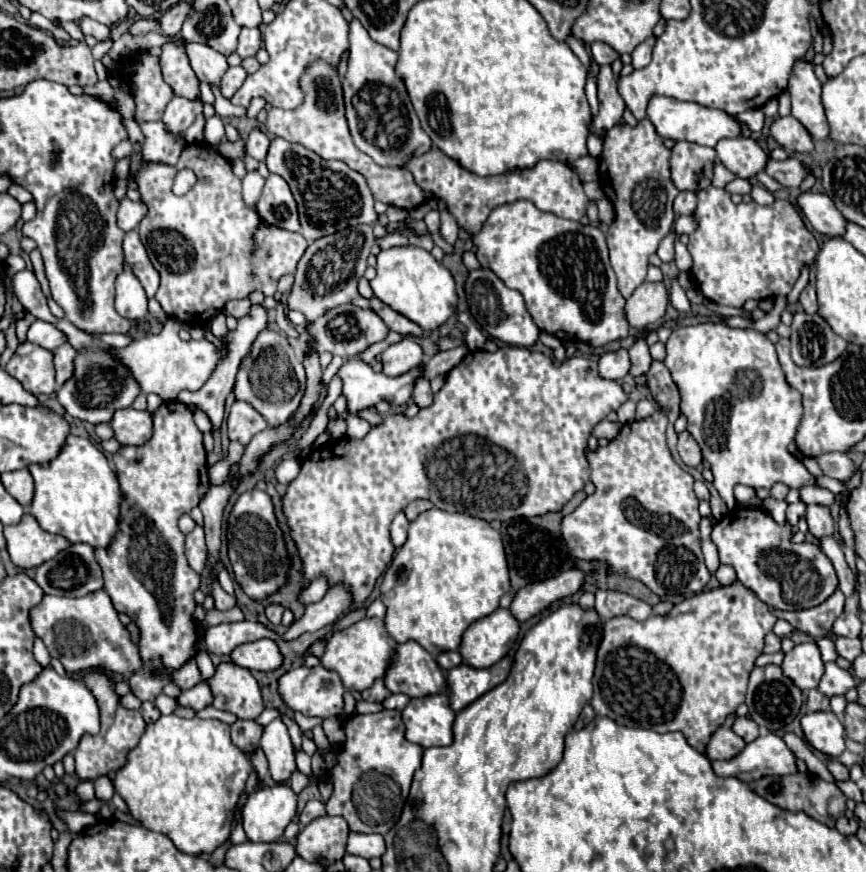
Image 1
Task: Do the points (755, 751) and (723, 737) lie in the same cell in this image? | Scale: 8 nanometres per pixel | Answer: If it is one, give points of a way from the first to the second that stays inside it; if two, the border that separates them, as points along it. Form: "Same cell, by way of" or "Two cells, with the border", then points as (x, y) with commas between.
Two cells, with the border (711, 761), (729, 760), (730, 758), (734, 758), (734, 756), (736, 756), (738, 752), (741, 752), (744, 749), (744, 746), (746, 746), (747, 743)

